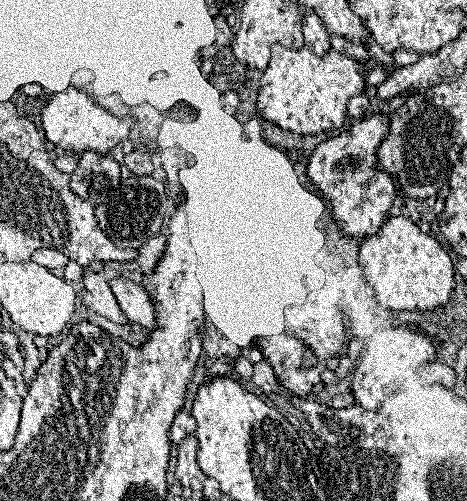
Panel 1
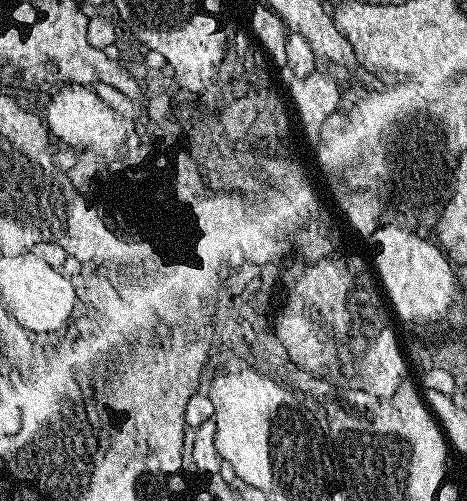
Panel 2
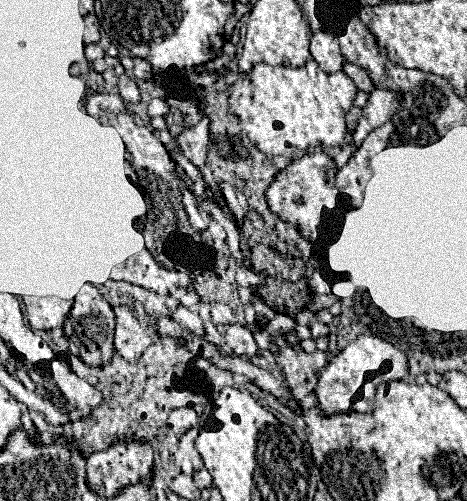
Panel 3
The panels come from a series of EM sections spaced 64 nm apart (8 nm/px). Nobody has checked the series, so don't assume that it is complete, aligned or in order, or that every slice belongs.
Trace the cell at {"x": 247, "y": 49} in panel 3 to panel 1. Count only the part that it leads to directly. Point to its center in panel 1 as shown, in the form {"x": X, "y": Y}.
{"x": 269, "y": 17}

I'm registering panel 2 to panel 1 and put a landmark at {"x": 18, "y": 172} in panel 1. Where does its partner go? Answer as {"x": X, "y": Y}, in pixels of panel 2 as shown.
{"x": 19, "y": 167}

